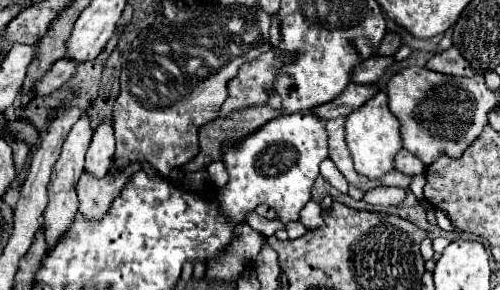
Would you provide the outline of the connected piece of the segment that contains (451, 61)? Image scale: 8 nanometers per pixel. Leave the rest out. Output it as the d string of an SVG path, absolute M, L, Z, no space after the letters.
M454 47L430 57L426 67L438 73L448 73L448 75L466 75L466 77L474 75L474 71L470 69L470 63L464 61L462 53L458 53L458 49Z

